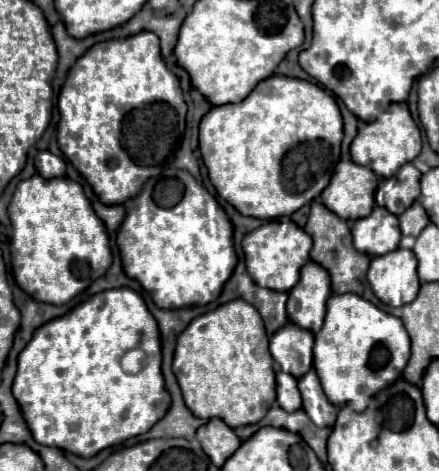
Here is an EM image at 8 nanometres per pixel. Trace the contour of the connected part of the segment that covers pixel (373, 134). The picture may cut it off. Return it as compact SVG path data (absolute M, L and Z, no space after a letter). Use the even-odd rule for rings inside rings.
M407 101L391 103L377 121L361 121L357 118L358 131L351 143L351 159L369 167L379 177L391 177L403 163L409 163L421 153L421 131L409 113Z

